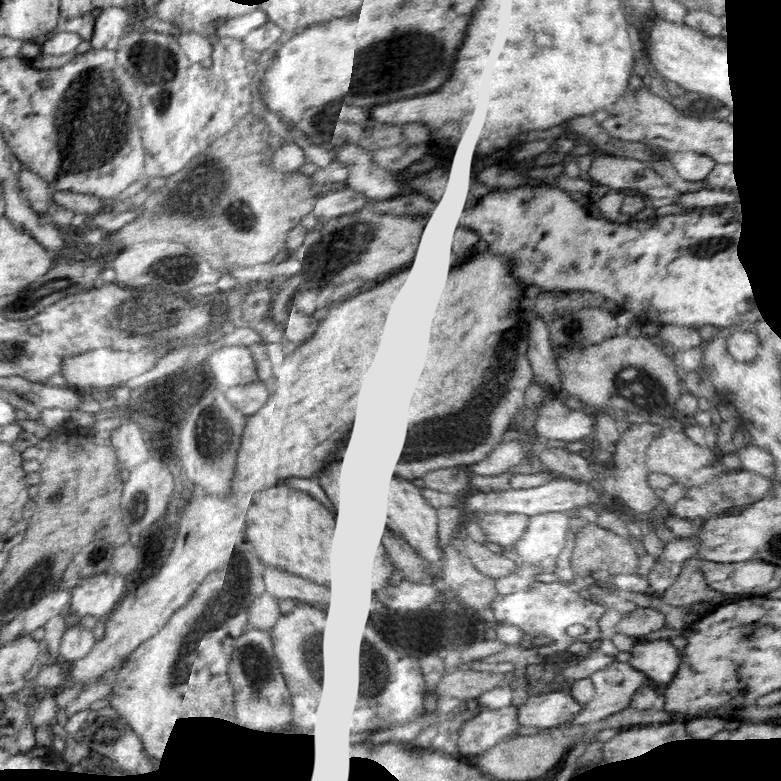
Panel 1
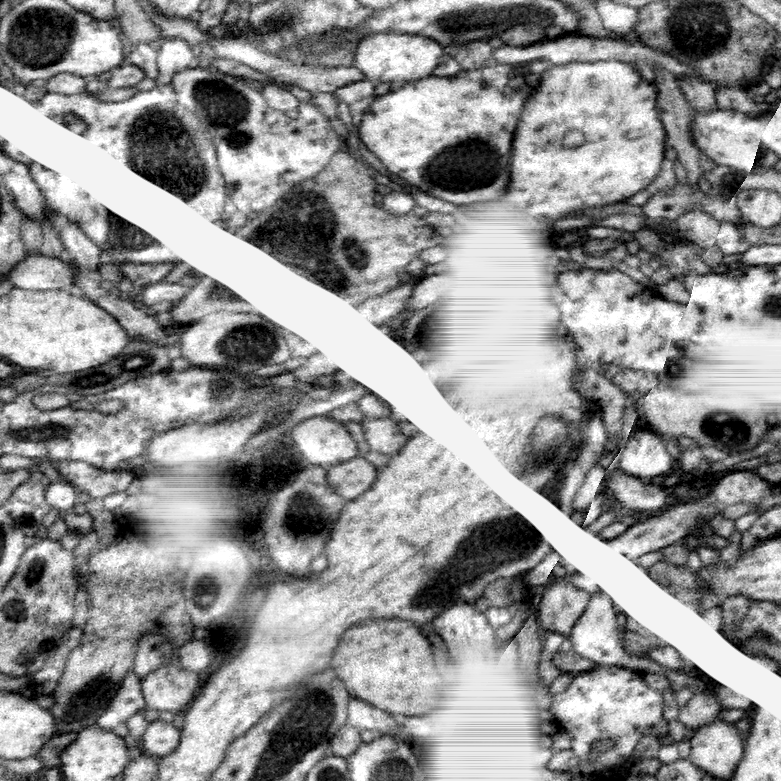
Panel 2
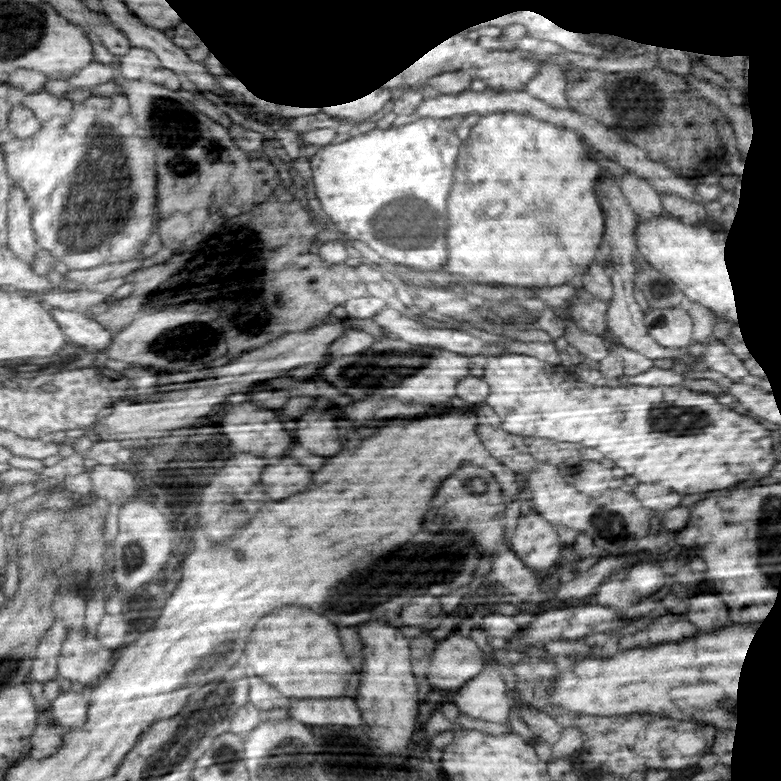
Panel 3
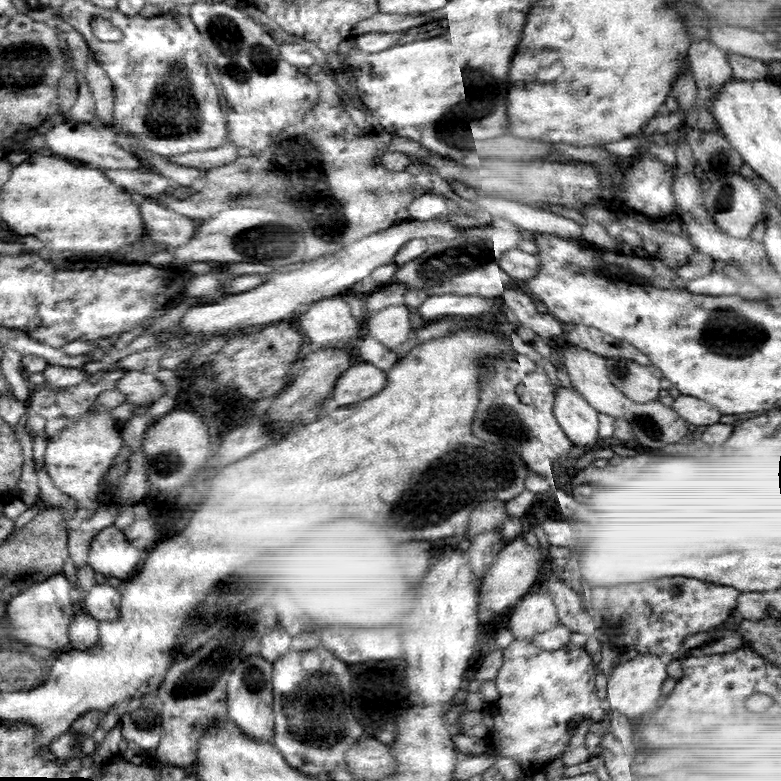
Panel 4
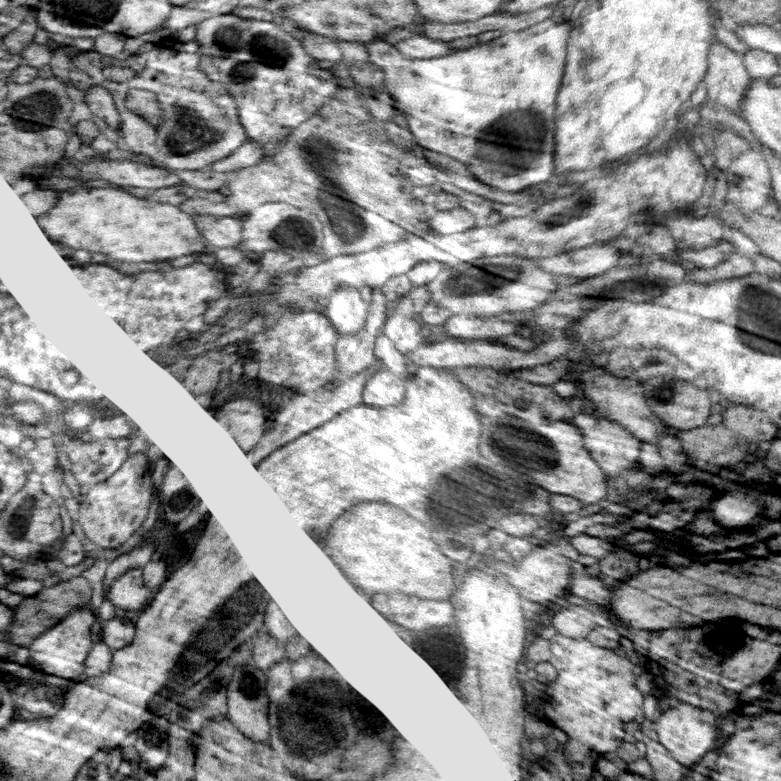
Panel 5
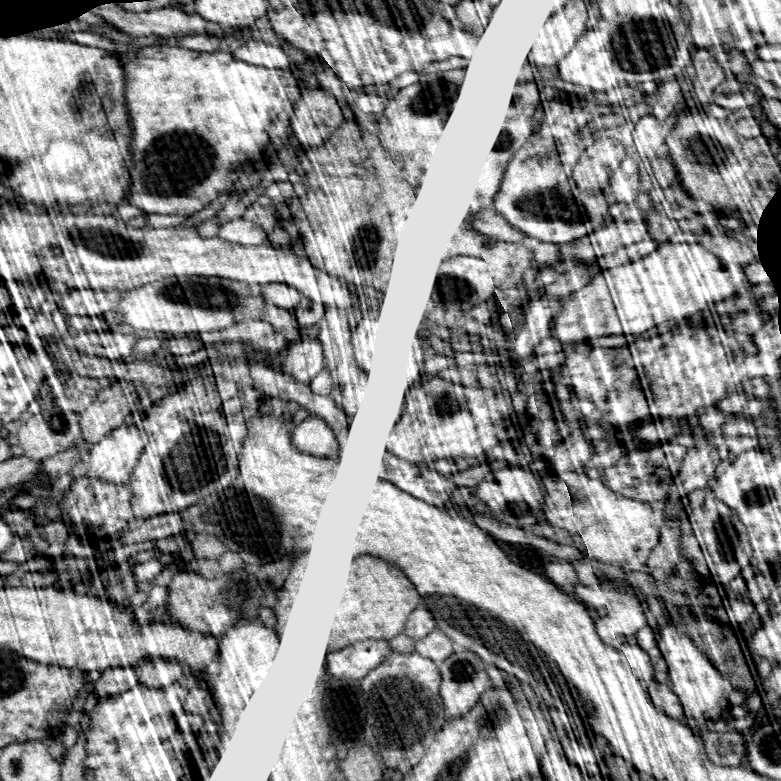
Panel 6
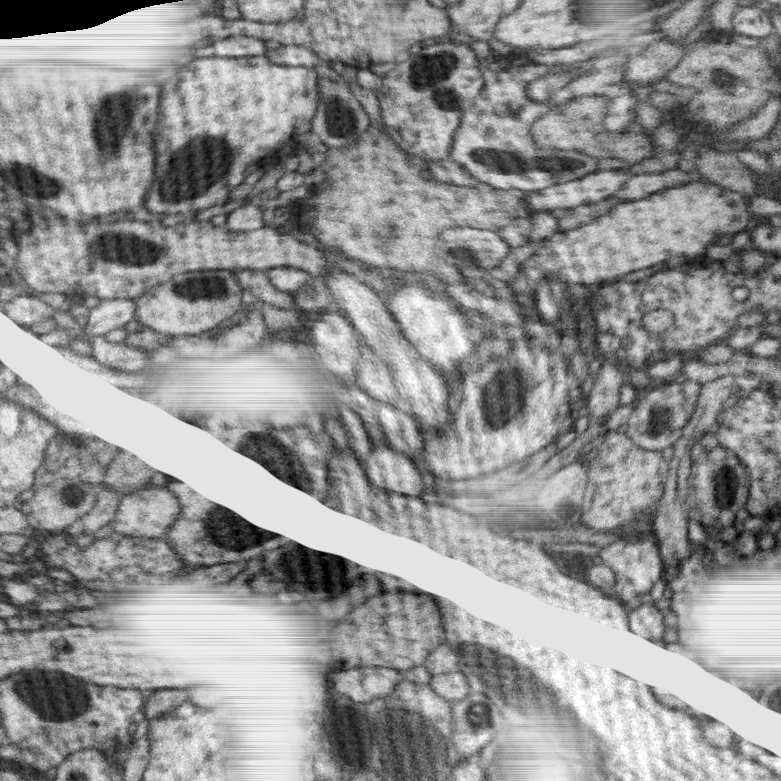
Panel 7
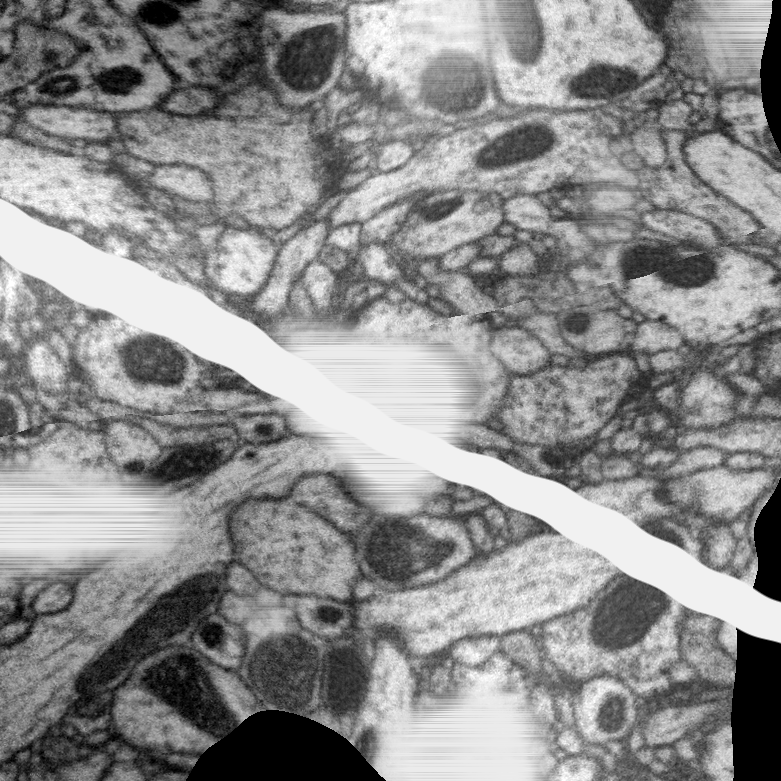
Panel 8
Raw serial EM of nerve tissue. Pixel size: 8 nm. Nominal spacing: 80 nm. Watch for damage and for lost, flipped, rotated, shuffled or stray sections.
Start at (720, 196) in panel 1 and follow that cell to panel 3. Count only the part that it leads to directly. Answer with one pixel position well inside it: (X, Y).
(656, 377)

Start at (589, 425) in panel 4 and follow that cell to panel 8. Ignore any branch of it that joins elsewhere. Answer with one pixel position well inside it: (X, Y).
(522, 353)

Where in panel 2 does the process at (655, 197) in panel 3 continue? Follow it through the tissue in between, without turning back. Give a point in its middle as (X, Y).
(701, 94)

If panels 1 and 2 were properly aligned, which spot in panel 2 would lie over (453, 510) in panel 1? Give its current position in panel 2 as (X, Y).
(507, 628)

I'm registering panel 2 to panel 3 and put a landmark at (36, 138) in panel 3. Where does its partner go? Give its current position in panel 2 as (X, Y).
(95, 133)

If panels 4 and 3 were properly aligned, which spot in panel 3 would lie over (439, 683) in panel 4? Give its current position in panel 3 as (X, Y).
(392, 748)

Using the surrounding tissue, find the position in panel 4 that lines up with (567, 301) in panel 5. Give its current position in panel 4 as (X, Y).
(545, 260)

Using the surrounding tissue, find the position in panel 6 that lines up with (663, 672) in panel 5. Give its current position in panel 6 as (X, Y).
(54, 713)

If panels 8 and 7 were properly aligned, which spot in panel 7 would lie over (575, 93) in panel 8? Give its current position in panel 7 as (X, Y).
(51, 192)

